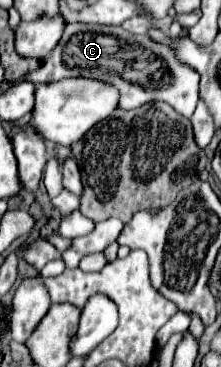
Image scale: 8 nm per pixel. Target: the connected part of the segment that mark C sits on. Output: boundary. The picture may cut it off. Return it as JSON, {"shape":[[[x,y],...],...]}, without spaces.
{"shape":[[[69,22],[63,38],[53,48],[41,68],[31,72],[27,80],[33,84],[59,82],[61,78],[93,78],[109,82],[119,90],[119,108],[133,110],[151,100],[163,100],[185,118],[193,116],[197,106],[199,74],[175,60],[175,54],[147,36],[133,36],[121,26],[91,26],[83,22]]]}

